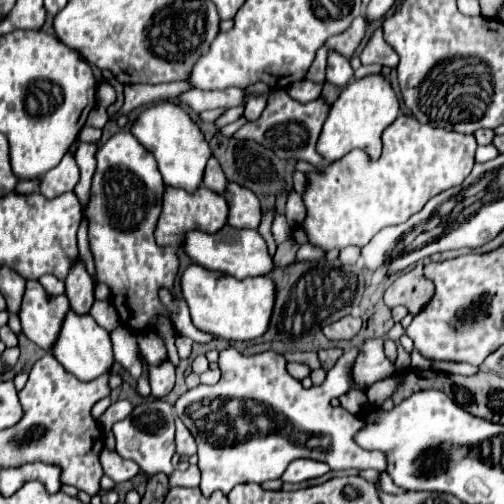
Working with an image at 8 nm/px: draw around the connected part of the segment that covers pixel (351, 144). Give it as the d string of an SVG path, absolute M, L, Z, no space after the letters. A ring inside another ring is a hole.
M383 74L353 80L331 106L329 116L323 124L323 132L317 140L317 152L323 156L327 164L341 160L355 148L365 150L367 156L375 160L381 156L381 134L397 116L399 116L399 102L389 80Z

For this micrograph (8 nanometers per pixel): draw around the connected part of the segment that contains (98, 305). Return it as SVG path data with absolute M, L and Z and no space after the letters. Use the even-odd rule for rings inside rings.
M109 300L95 302L89 314L95 318L97 324L101 324L108 332L112 332L119 325L117 310L109 304Z

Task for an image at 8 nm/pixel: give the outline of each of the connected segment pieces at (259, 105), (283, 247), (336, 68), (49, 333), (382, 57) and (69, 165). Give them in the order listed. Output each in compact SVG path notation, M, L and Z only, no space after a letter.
M253 98L253 100L249 100L247 106L245 106L245 112L243 112L243 118L245 118L247 122L255 122L255 120L261 116L261 112L265 110L265 106L267 106L267 102L265 102L263 98Z
M283 242L277 246L277 250L273 256L274 269L279 266L286 266L294 261L298 251L297 245L290 242Z
M331 54L327 60L327 82L345 88L351 80L353 80L353 70L349 66L349 60L339 54Z
M27 280L27 292L23 298L23 308L19 312L23 334L35 342L45 352L55 346L63 320L69 312L67 296L47 296L37 280Z
M381 28L375 30L375 34L373 34L371 40L369 40L369 44L367 44L365 50L361 52L361 62L363 62L365 66L369 66L369 64L379 64L379 66L397 68L397 54L395 54L395 50L391 50L391 46L383 40Z
M67 154L53 170L49 176L49 182L45 182L43 196L55 198L63 192L73 192L79 182L79 166L71 154Z

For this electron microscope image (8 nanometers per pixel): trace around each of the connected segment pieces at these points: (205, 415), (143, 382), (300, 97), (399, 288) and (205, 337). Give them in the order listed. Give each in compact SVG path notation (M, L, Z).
M235 348L221 350L221 380L215 386L189 390L175 404L177 416L197 440L203 494L211 496L215 490L229 494L237 484L281 478L287 466L299 458L327 462L331 470L375 468L387 472L387 454L367 452L355 442L355 434L365 428L363 418L333 408L329 400L329 390L339 390L341 378L349 376L357 352L357 348L345 352L321 386L305 390L287 374L285 358L277 352L243 356Z
M143 358L143 372L141 377L137 382L137 392L142 398L146 398L151 394L151 388L149 386L148 378L147 378L147 362Z
M301 80L299 84L293 84L291 88L287 88L287 94L289 94L291 98L295 98L297 102L307 104L307 102L313 102L313 100L319 98L321 86L323 86L323 84L315 84L315 82L311 82L311 80Z
M415 266L411 272L401 274L385 292L385 304L389 308L405 306L411 312L419 312L433 298L433 284L423 278L423 266Z
M163 290L161 292L161 298L163 302L167 304L167 308L175 308L171 310L171 316L173 316L173 324L175 324L175 330L183 336L191 336L195 342L201 342L201 344L207 344L211 342L215 336L213 334L207 334L207 332L199 332L199 328L195 328L195 324L191 322L191 316L189 316L189 306L187 302L183 302L181 296L173 298L171 292Z

